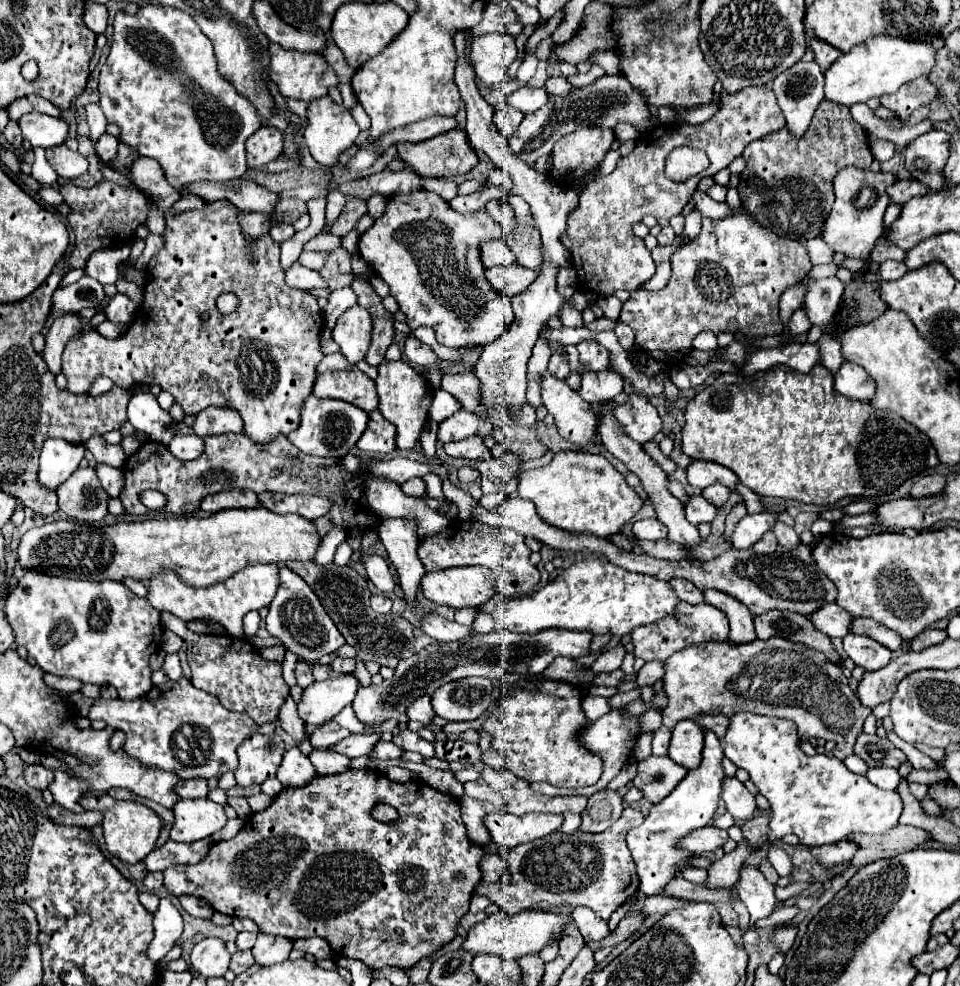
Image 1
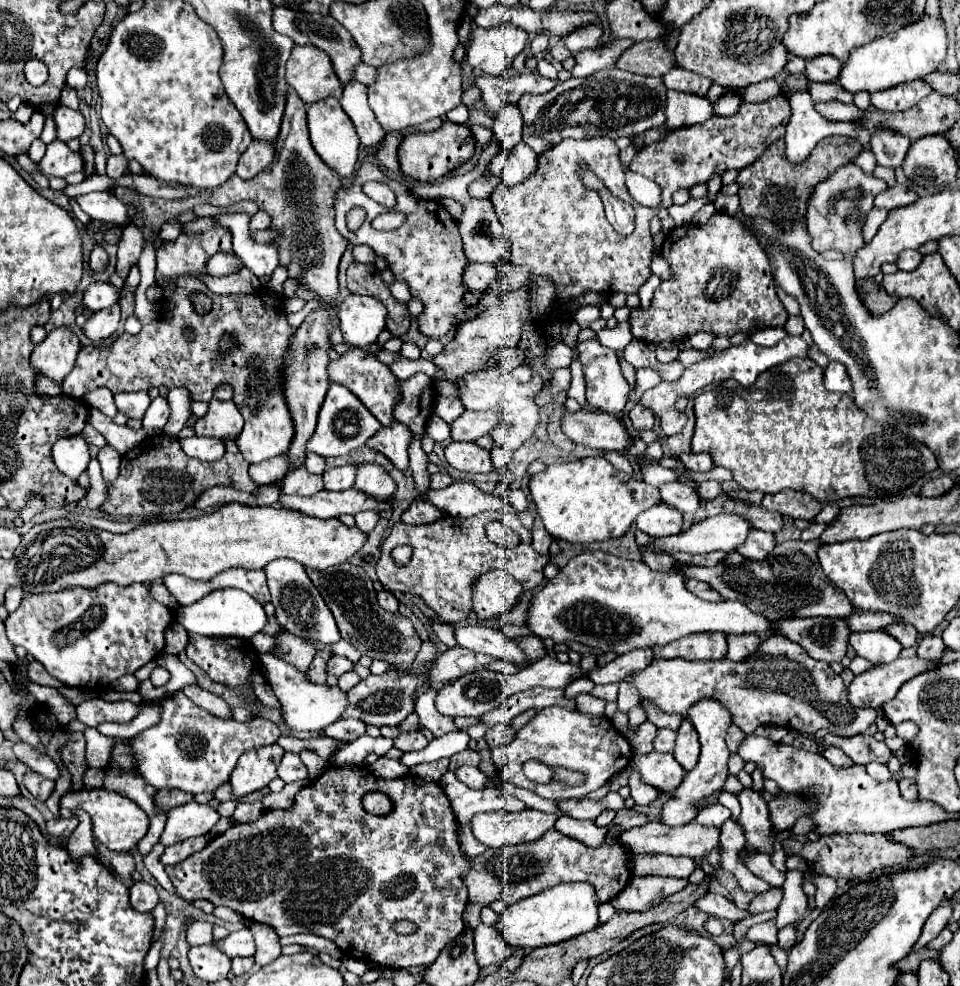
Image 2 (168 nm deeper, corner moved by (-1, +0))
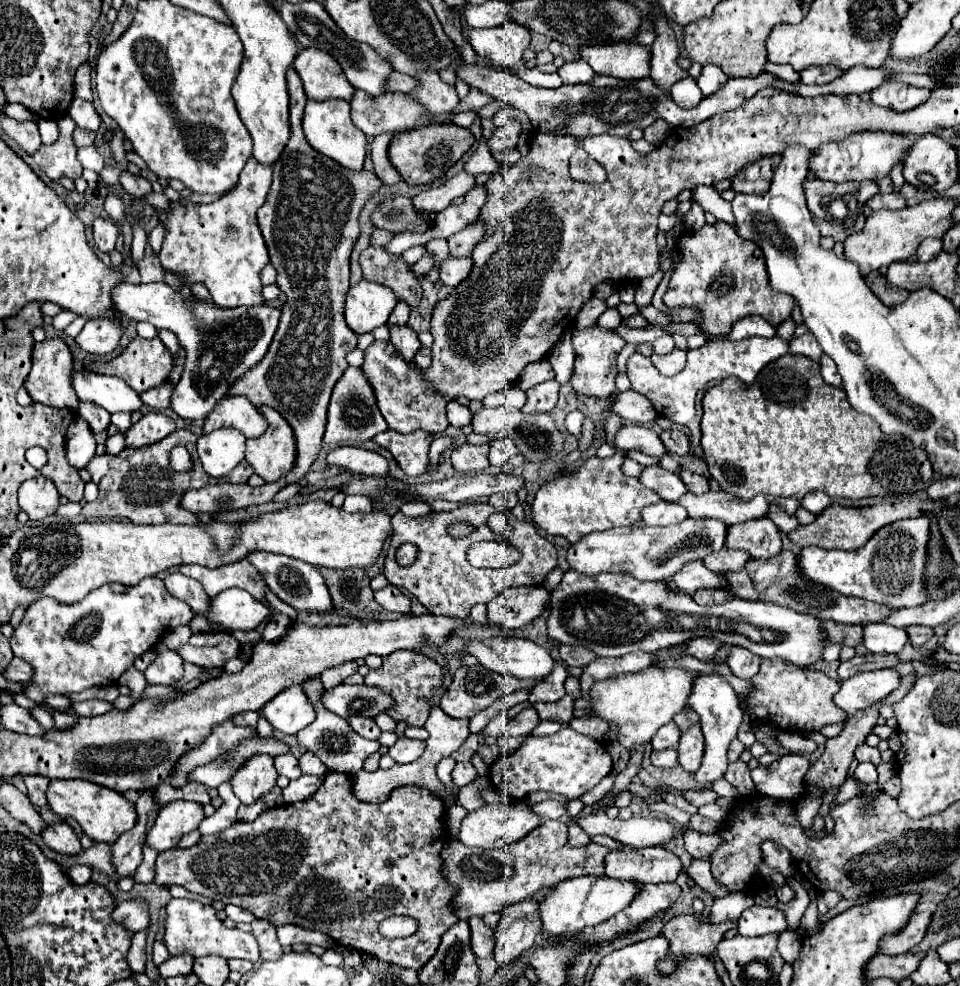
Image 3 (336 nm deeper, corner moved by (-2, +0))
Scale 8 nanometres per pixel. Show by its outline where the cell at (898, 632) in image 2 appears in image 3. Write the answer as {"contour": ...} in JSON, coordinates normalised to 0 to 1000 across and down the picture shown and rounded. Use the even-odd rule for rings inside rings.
{"contour":[[[950,635],[950,637],[944,637],[944,641],[946,641],[948,653],[952,657],[965,653],[973,645],[973,637],[967,637],[967,635]]]}

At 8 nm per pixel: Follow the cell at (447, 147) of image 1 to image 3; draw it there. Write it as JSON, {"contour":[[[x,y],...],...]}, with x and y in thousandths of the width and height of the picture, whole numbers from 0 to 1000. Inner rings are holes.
{"contour":[[[446,126],[438,128],[433,132],[423,132],[417,136],[410,136],[406,148],[404,148],[404,160],[408,168],[417,174],[421,185],[427,189],[431,187],[448,187],[465,176],[469,168],[473,168],[483,154],[492,148],[494,138],[488,130],[479,130],[475,126]]]}

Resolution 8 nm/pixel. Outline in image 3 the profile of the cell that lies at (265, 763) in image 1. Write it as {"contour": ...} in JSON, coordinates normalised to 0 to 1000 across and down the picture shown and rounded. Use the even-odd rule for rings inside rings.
{"contour":[[[271,765],[263,767],[263,771],[258,771],[250,783],[246,783],[240,795],[252,815],[263,815],[288,797],[288,789],[290,783],[285,779],[285,769]]]}

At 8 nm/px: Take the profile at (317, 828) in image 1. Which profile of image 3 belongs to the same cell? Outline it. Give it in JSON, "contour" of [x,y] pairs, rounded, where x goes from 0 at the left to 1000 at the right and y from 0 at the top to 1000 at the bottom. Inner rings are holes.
{"contour":[[[344,783],[338,791],[338,795],[333,797],[333,801],[323,807],[321,811],[315,811],[315,813],[308,813],[308,815],[296,815],[296,817],[288,817],[288,819],[281,819],[277,824],[273,824],[265,834],[246,834],[242,836],[240,840],[235,840],[233,844],[229,846],[223,846],[223,848],[210,848],[208,854],[200,860],[177,860],[173,864],[167,864],[167,868],[163,870],[163,888],[160,888],[160,897],[165,899],[171,899],[171,901],[177,901],[181,897],[185,899],[192,899],[194,903],[198,905],[204,905],[204,907],[210,907],[210,909],[217,909],[221,913],[231,913],[233,917],[246,917],[246,919],[252,919],[256,923],[260,923],[267,931],[275,931],[279,935],[283,935],[285,939],[292,939],[292,937],[308,937],[308,939],[315,939],[315,941],[325,941],[325,943],[333,943],[338,947],[342,947],[350,957],[356,957],[356,959],[363,959],[363,961],[369,961],[373,966],[379,966],[379,968],[385,968],[398,976],[404,976],[404,978],[413,978],[417,982],[429,982],[429,984],[438,984],[454,966],[454,961],[458,959],[458,953],[460,953],[460,947],[477,935],[477,931],[471,927],[471,921],[469,921],[469,913],[471,913],[471,907],[475,905],[475,901],[471,901],[460,888],[458,888],[458,860],[460,856],[467,854],[467,844],[463,840],[463,815],[460,811],[456,811],[450,803],[444,803],[444,799],[435,799],[435,797],[417,797],[413,801],[406,803],[406,809],[398,815],[383,815],[383,813],[375,813],[371,811],[371,807],[367,807],[367,799],[365,799],[365,791],[358,787],[358,785],[352,785],[352,783]],[[404,929],[427,929],[435,935],[435,943],[425,949],[425,951],[413,951],[413,953],[404,953],[400,949],[396,949],[394,945],[394,939],[400,931]]]}

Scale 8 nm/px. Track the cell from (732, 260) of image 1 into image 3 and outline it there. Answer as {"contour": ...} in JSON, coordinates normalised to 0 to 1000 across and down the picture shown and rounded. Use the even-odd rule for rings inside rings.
{"contour":[[[746,225],[744,229],[735,227],[725,235],[713,235],[706,241],[704,252],[710,258],[710,266],[704,270],[704,274],[698,282],[696,296],[692,298],[691,306],[697,313],[717,310],[717,312],[731,314],[731,335],[733,337],[746,339],[746,341],[758,339],[767,325],[771,325],[775,320],[783,320],[783,318],[794,320],[804,331],[810,331],[823,323],[823,316],[827,312],[827,302],[823,298],[804,294],[792,252],[781,243],[771,243],[771,239],[767,239],[767,233],[760,227]]]}

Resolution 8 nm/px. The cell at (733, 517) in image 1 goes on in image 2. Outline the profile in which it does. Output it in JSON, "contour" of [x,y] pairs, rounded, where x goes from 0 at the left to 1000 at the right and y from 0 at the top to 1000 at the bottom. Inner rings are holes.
{"contour":[[[816,497],[811,501],[799,501],[793,511],[797,517],[814,519],[816,523],[826,523],[829,526],[845,528],[855,517],[856,511],[839,499]]]}

